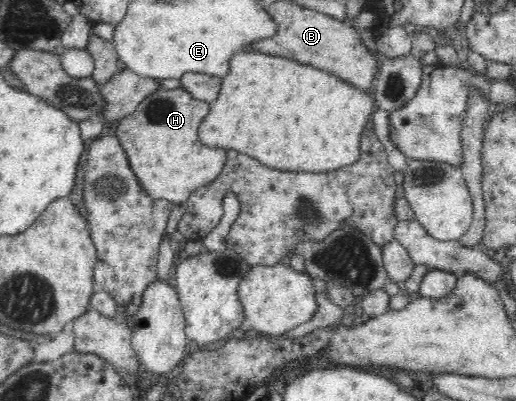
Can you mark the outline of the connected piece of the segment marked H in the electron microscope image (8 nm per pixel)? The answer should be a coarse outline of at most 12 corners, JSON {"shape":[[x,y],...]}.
{"shape":[[158,89],[115,135],[147,196],[183,204],[225,151],[197,141],[209,103]]}

